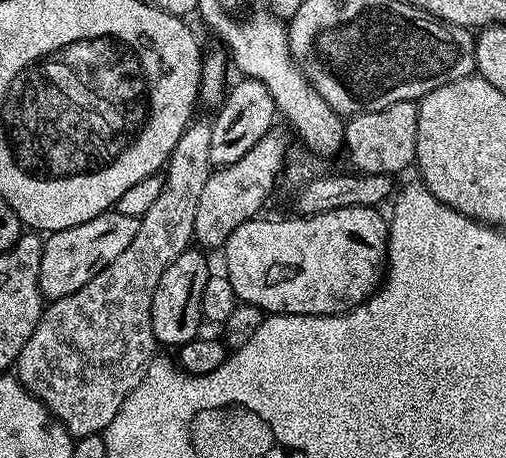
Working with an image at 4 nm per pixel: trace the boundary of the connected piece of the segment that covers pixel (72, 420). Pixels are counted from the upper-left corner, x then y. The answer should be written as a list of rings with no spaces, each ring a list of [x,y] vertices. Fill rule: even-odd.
[[[207,119],[199,120],[189,124],[182,138],[178,138],[178,146],[174,146],[162,176],[162,190],[154,206],[150,206],[150,210],[146,210],[146,214],[140,217],[134,242],[130,242],[130,246],[126,246],[126,250],[122,250],[122,254],[118,254],[110,266],[90,278],[82,290],[74,290],[74,294],[66,294],[66,298],[51,301],[40,315],[34,334],[30,334],[26,346],[22,346],[16,359],[16,379],[27,392],[34,394],[52,411],[52,415],[73,438],[101,435],[110,426],[110,422],[114,422],[114,414],[118,414],[122,402],[126,402],[154,359],[152,351],[157,351],[158,348],[152,333],[154,290],[168,263],[178,258],[178,254],[185,252],[193,243],[198,198],[206,186],[206,178],[214,171],[210,162],[212,125]]]

